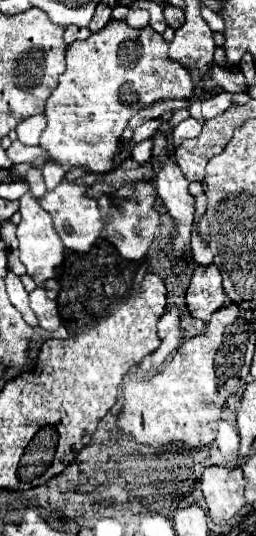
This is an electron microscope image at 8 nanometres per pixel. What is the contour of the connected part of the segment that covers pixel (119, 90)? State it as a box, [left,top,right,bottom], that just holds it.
[41,20,195,172]

